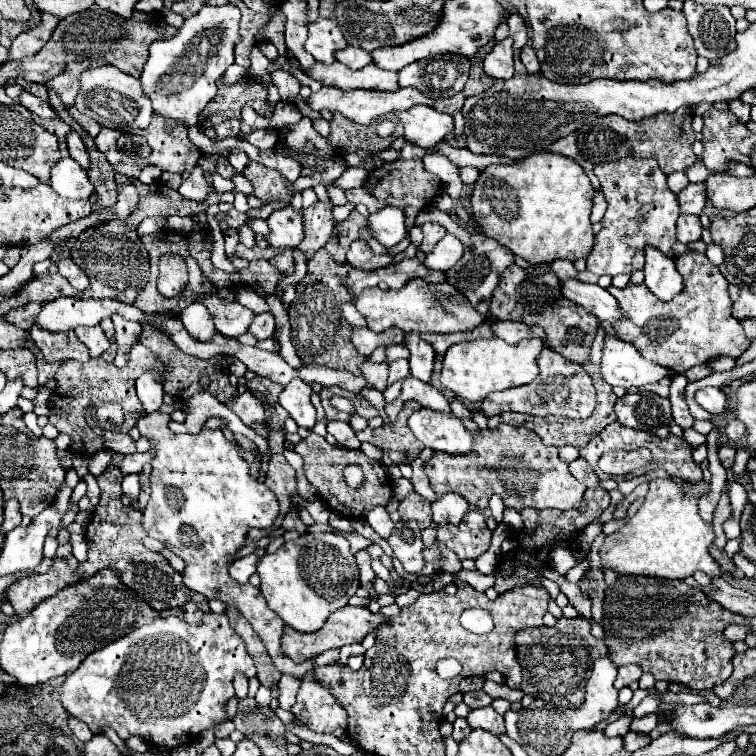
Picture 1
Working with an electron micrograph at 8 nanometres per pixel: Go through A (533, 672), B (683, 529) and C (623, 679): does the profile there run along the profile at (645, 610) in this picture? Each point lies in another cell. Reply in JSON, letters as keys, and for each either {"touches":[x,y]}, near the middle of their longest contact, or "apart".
{"A":{"touches":[605,646]},"B":{"touches":[651,576]},"C":{"touches":[633,663]}}

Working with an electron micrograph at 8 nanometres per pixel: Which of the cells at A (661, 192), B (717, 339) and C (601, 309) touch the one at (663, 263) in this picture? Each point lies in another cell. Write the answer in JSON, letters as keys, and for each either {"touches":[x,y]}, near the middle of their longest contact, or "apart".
{"A":{"touches":[654,247]},"B":{"touches":[676,294]},"C":"apart"}

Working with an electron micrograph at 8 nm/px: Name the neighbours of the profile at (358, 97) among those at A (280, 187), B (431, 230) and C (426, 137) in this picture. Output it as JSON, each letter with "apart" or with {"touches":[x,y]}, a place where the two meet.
{"A":"apart","B":"apart","C":{"touches":[414,106]}}

